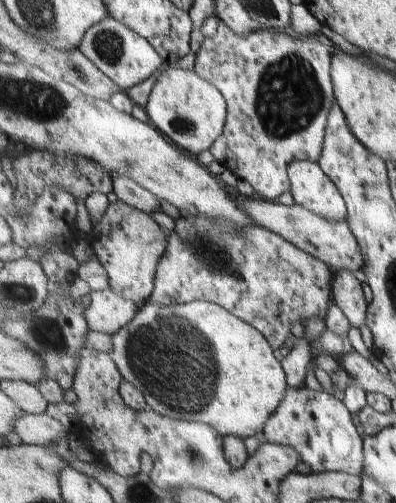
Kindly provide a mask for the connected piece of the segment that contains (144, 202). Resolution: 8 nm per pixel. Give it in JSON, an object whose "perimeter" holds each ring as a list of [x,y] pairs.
{"perimeter":[[[115,175],[113,186],[113,193],[118,200],[130,204],[130,207],[138,208],[149,214],[154,213],[154,211],[161,211],[158,197],[142,187],[142,184],[136,183],[131,177]]]}

